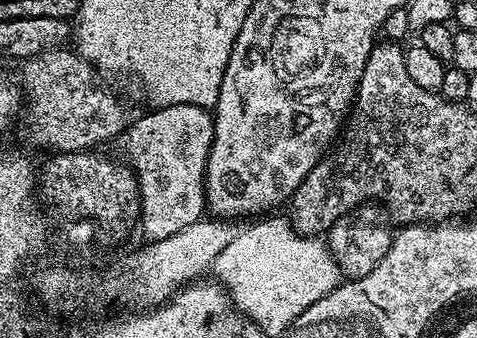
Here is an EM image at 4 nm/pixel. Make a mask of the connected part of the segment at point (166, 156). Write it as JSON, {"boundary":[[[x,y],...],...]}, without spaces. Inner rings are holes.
{"boundary":[[[196,104],[159,106],[149,112],[151,114],[146,114],[135,122],[133,119],[127,125],[126,131],[116,139],[116,147],[118,146],[117,153],[124,159],[125,165],[134,171],[138,181],[138,193],[142,195],[140,227],[147,234],[146,238],[154,242],[165,240],[190,224],[196,224],[207,213],[206,165],[214,139],[214,115],[207,107]]]}

